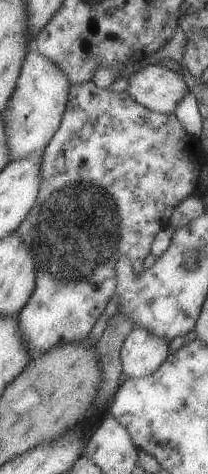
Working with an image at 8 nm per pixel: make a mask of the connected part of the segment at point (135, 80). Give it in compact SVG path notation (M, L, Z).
M157 64L148 65L130 77L127 92L140 105L155 112L171 114L191 90L181 73Z

